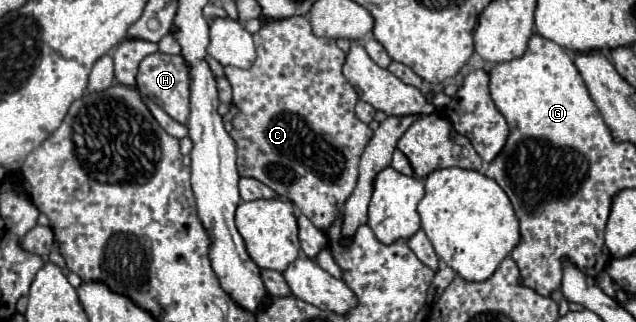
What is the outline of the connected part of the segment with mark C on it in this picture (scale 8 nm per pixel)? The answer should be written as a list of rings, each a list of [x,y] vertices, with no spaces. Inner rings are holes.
[[[304,16],[268,22],[254,34],[254,44],[258,58],[252,68],[224,68],[234,92],[232,102],[240,108],[232,120],[234,128],[230,132],[238,148],[238,172],[244,178],[256,178],[266,184],[280,198],[288,198],[318,230],[326,232],[356,188],[360,154],[372,138],[368,124],[360,122],[354,114],[358,94],[342,74],[346,54],[336,46],[334,38],[314,36]]]

